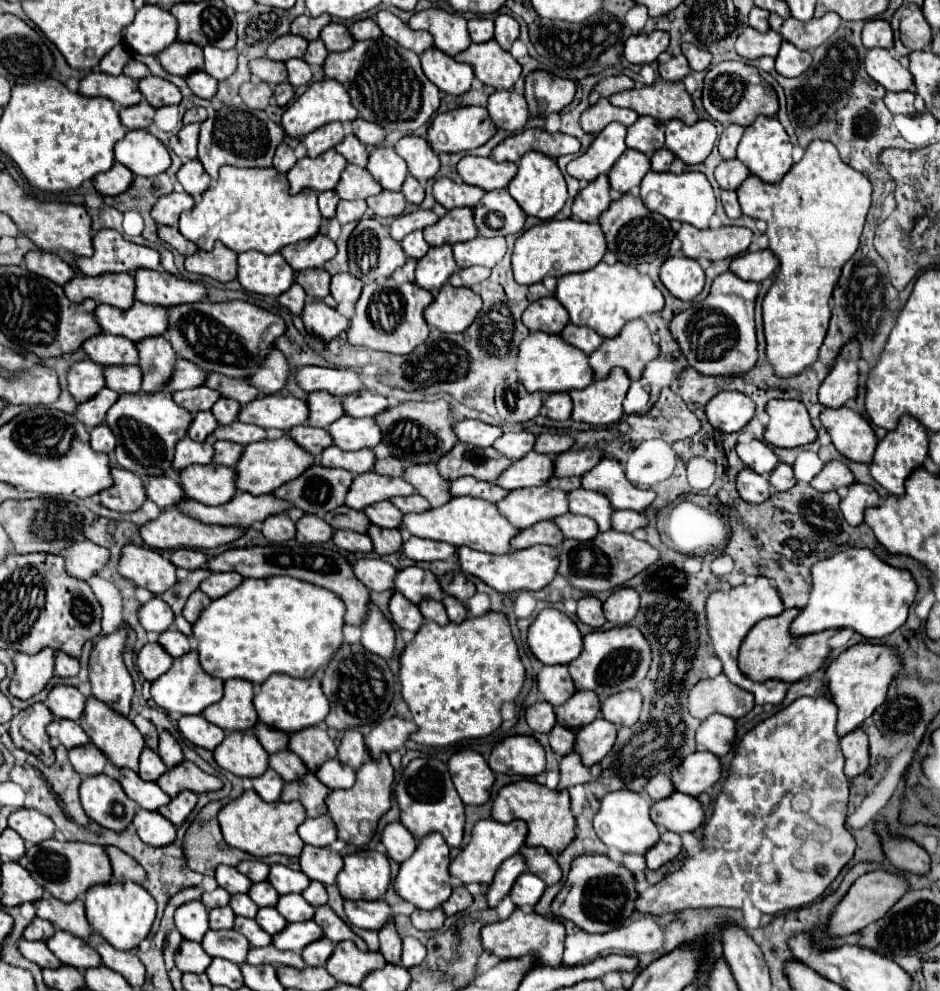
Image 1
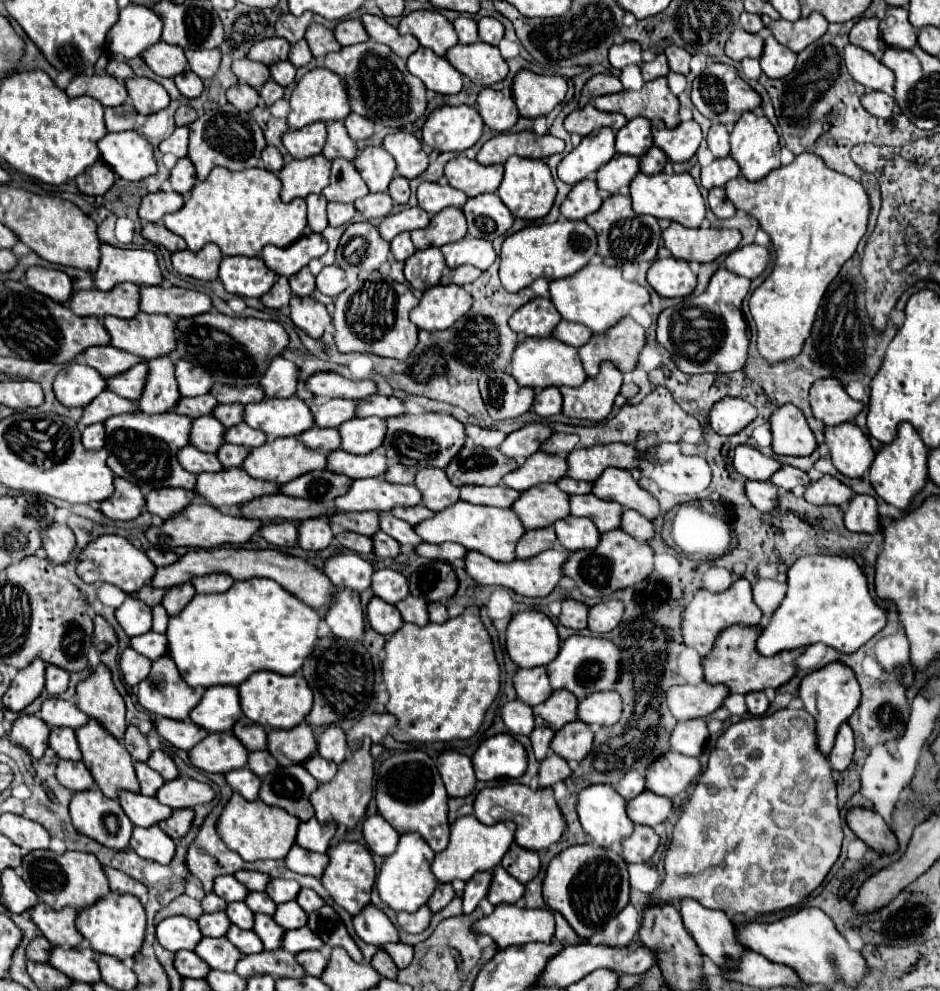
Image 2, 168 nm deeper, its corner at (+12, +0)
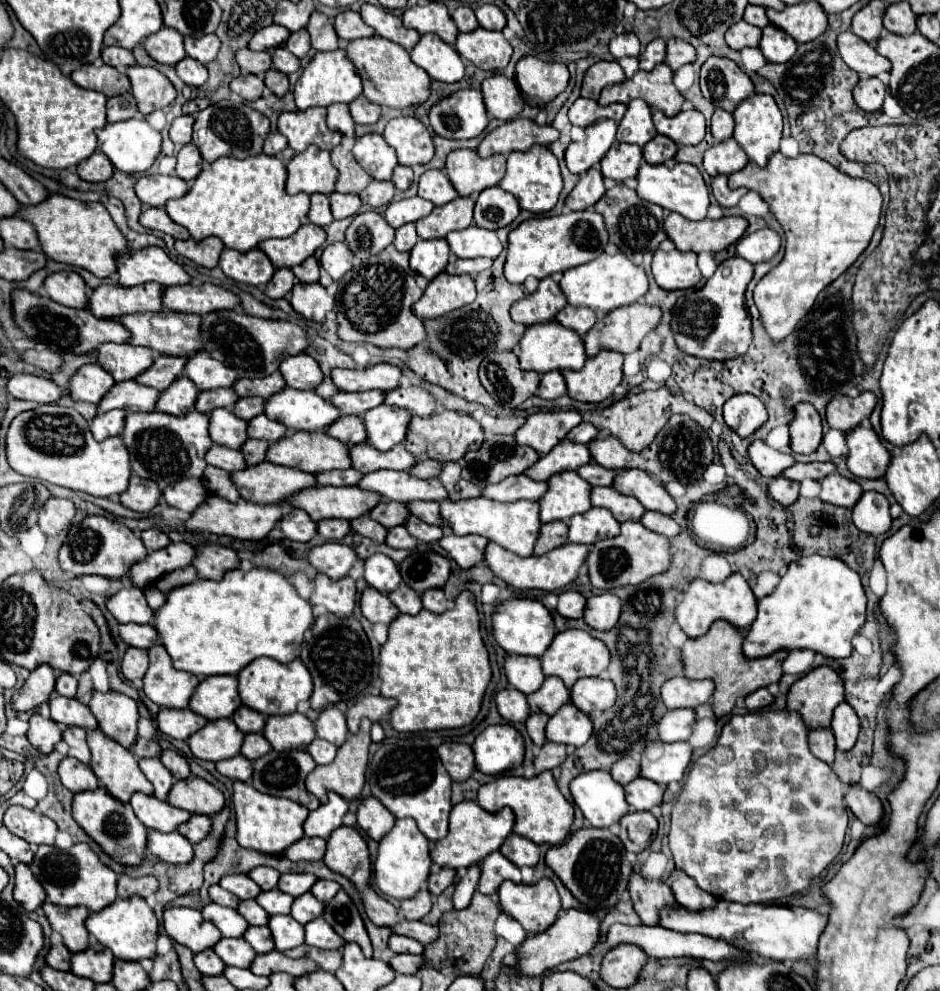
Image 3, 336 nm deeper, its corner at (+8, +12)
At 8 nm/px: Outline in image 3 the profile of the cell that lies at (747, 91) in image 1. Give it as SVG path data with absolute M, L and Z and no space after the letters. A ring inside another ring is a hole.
M709 57L701 67L701 93L715 107L733 113L743 99L755 93L755 85L735 61Z

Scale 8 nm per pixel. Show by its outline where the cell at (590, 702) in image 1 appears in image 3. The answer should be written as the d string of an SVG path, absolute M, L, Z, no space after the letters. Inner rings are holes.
M547 677L541 689L529 695L527 699L529 699L529 707L533 713L555 715L559 707L571 701L571 691L565 687L561 677Z

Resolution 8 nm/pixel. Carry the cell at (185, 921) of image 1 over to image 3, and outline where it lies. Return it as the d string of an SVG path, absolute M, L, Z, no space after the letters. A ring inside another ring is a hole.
M191 907L165 909L163 927L173 941L189 947L193 953L199 953L201 949L209 949L221 939L217 927L205 921L199 909L191 909Z

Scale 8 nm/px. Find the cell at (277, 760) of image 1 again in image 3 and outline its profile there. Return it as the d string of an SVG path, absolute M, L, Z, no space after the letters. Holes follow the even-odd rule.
M247 733L245 741L243 741L243 747L241 747L241 755L255 761L255 759L261 759L263 755L267 755L271 749L273 747L263 737L263 733Z

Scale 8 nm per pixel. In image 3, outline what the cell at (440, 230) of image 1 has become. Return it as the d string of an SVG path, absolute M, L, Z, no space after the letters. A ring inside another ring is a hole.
M457 197L447 205L435 207L427 217L419 219L417 235L421 239L441 239L449 231L465 229L473 223L473 197Z

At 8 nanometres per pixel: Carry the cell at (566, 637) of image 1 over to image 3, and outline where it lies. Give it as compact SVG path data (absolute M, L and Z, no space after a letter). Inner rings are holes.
M509 599L503 601L495 615L493 615L493 633L497 643L511 655L535 655L541 657L547 647L551 645L551 641L557 635L557 627L555 621L549 613L549 609L535 601L535 599Z

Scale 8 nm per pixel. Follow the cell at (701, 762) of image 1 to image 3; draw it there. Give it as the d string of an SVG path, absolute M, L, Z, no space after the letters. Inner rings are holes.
M653 741L645 747L641 759L641 777L667 785L681 781L691 763L693 747L689 743Z

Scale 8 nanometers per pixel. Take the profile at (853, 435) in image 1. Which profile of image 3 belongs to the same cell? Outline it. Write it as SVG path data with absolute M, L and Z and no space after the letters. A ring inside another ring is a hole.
M857 425L845 433L845 441L849 447L847 467L855 477L877 479L885 475L891 455L871 427Z

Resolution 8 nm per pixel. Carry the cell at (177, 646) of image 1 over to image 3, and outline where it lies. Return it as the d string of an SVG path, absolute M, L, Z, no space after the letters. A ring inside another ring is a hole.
M125 623L119 627L119 633L129 647L139 647L139 649L151 649L159 639L159 633L153 625Z

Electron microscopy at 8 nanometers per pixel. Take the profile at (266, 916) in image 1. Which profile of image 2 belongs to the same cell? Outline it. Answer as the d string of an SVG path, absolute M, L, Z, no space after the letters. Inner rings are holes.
M255 915L255 927L253 931L261 937L265 949L281 949L281 941L285 935L285 929L273 921L273 917Z

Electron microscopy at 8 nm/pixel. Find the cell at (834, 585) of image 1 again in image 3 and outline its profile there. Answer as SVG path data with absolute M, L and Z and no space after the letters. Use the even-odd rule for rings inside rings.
M813 553L789 565L777 589L757 603L757 611L757 619L753 621L743 645L747 657L767 657L769 653L775 653L779 649L813 649L827 657L841 659L851 655L851 639L867 621L867 595L861 585L859 573L853 571L843 559Z

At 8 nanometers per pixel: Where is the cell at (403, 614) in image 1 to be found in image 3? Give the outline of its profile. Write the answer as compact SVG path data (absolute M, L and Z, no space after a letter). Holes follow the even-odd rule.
M367 587L363 591L361 611L371 623L385 623L385 625L389 625L399 615L399 609L391 603L389 595L385 595L373 587Z

